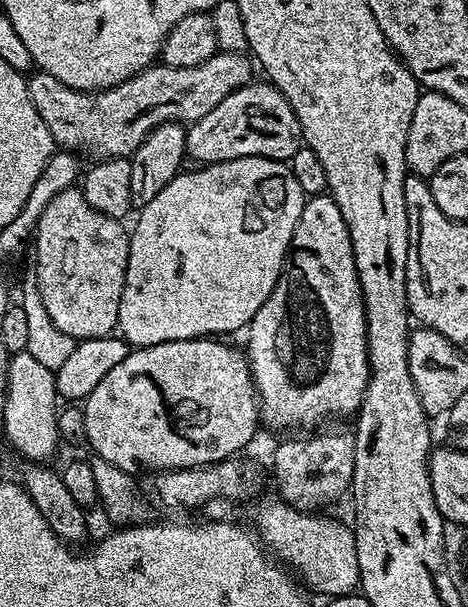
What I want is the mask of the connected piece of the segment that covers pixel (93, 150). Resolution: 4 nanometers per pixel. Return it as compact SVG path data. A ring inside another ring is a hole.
M220 51L214 57L205 59L205 63L197 63L197 67L169 67L156 63L137 76L114 85L112 89L99 89L96 93L74 89L61 83L53 75L35 71L27 77L27 90L33 107L37 107L37 115L41 115L45 127L49 127L49 135L53 135L60 150L74 151L79 155L88 153L91 159L130 158L131 154L137 151L137 147L141 147L141 143L159 125L170 121L190 123L201 119L201 115L209 115L209 111L213 111L213 107L217 107L217 103L221 103L225 95L252 84L251 65L253 69L250 56Z

